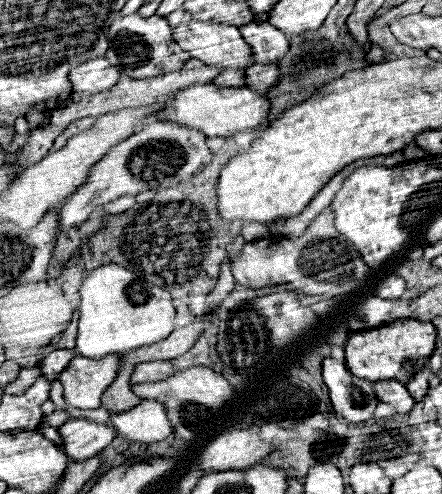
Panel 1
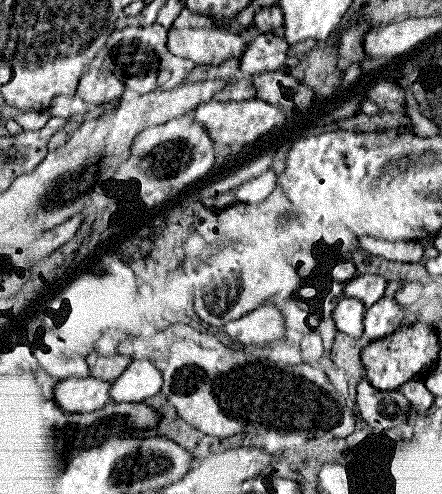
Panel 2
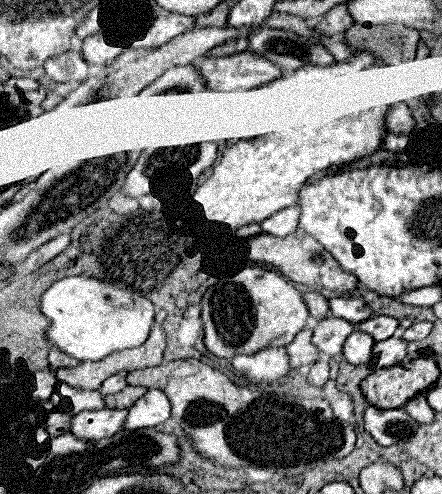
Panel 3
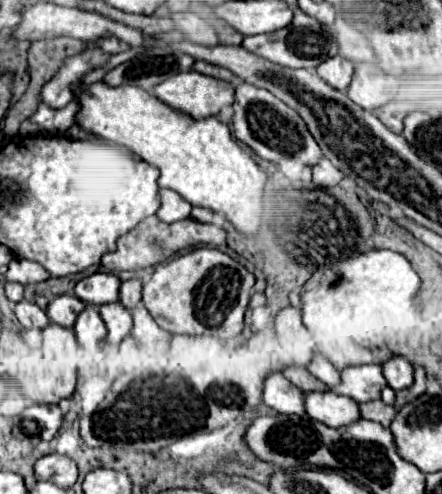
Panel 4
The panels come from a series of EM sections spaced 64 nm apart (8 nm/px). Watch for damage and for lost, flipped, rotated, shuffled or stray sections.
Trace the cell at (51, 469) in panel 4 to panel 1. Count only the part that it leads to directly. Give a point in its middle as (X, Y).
(368, 479)

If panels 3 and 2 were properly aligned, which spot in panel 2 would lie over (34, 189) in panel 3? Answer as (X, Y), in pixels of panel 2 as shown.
(29, 178)

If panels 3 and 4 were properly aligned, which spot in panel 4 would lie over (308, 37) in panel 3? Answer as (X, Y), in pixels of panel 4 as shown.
(137, 55)

